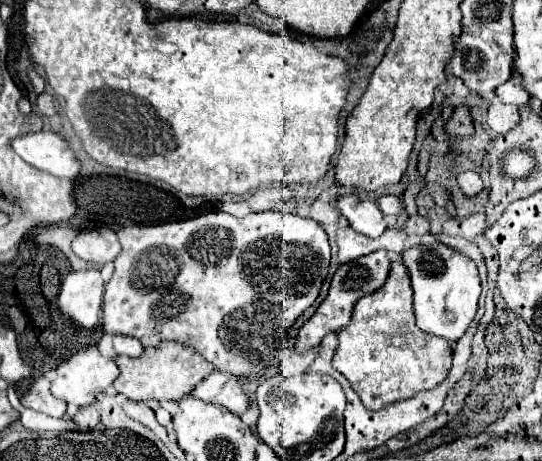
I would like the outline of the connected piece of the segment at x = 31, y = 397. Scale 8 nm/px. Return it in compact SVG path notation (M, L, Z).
M38 377L30 391L22 397L22 405L40 413L46 413L50 417L64 417L66 403L50 393L50 381L44 377Z

